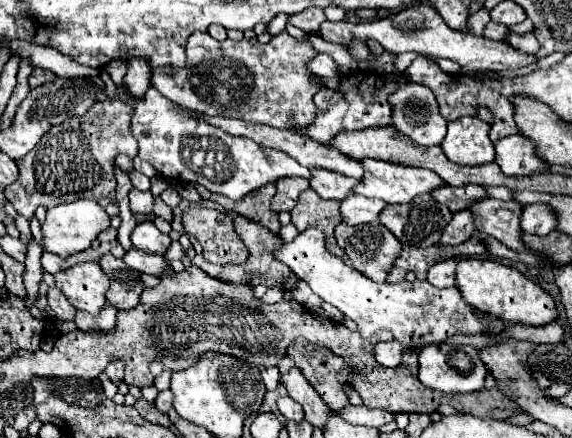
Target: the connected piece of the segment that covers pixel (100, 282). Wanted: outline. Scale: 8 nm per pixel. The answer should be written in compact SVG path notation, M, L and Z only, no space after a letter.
M96 262L76 264L68 270L54 274L54 278L56 286L62 290L62 294L76 310L84 310L96 316L98 310L104 308L110 282L106 274L102 274L100 264Z

